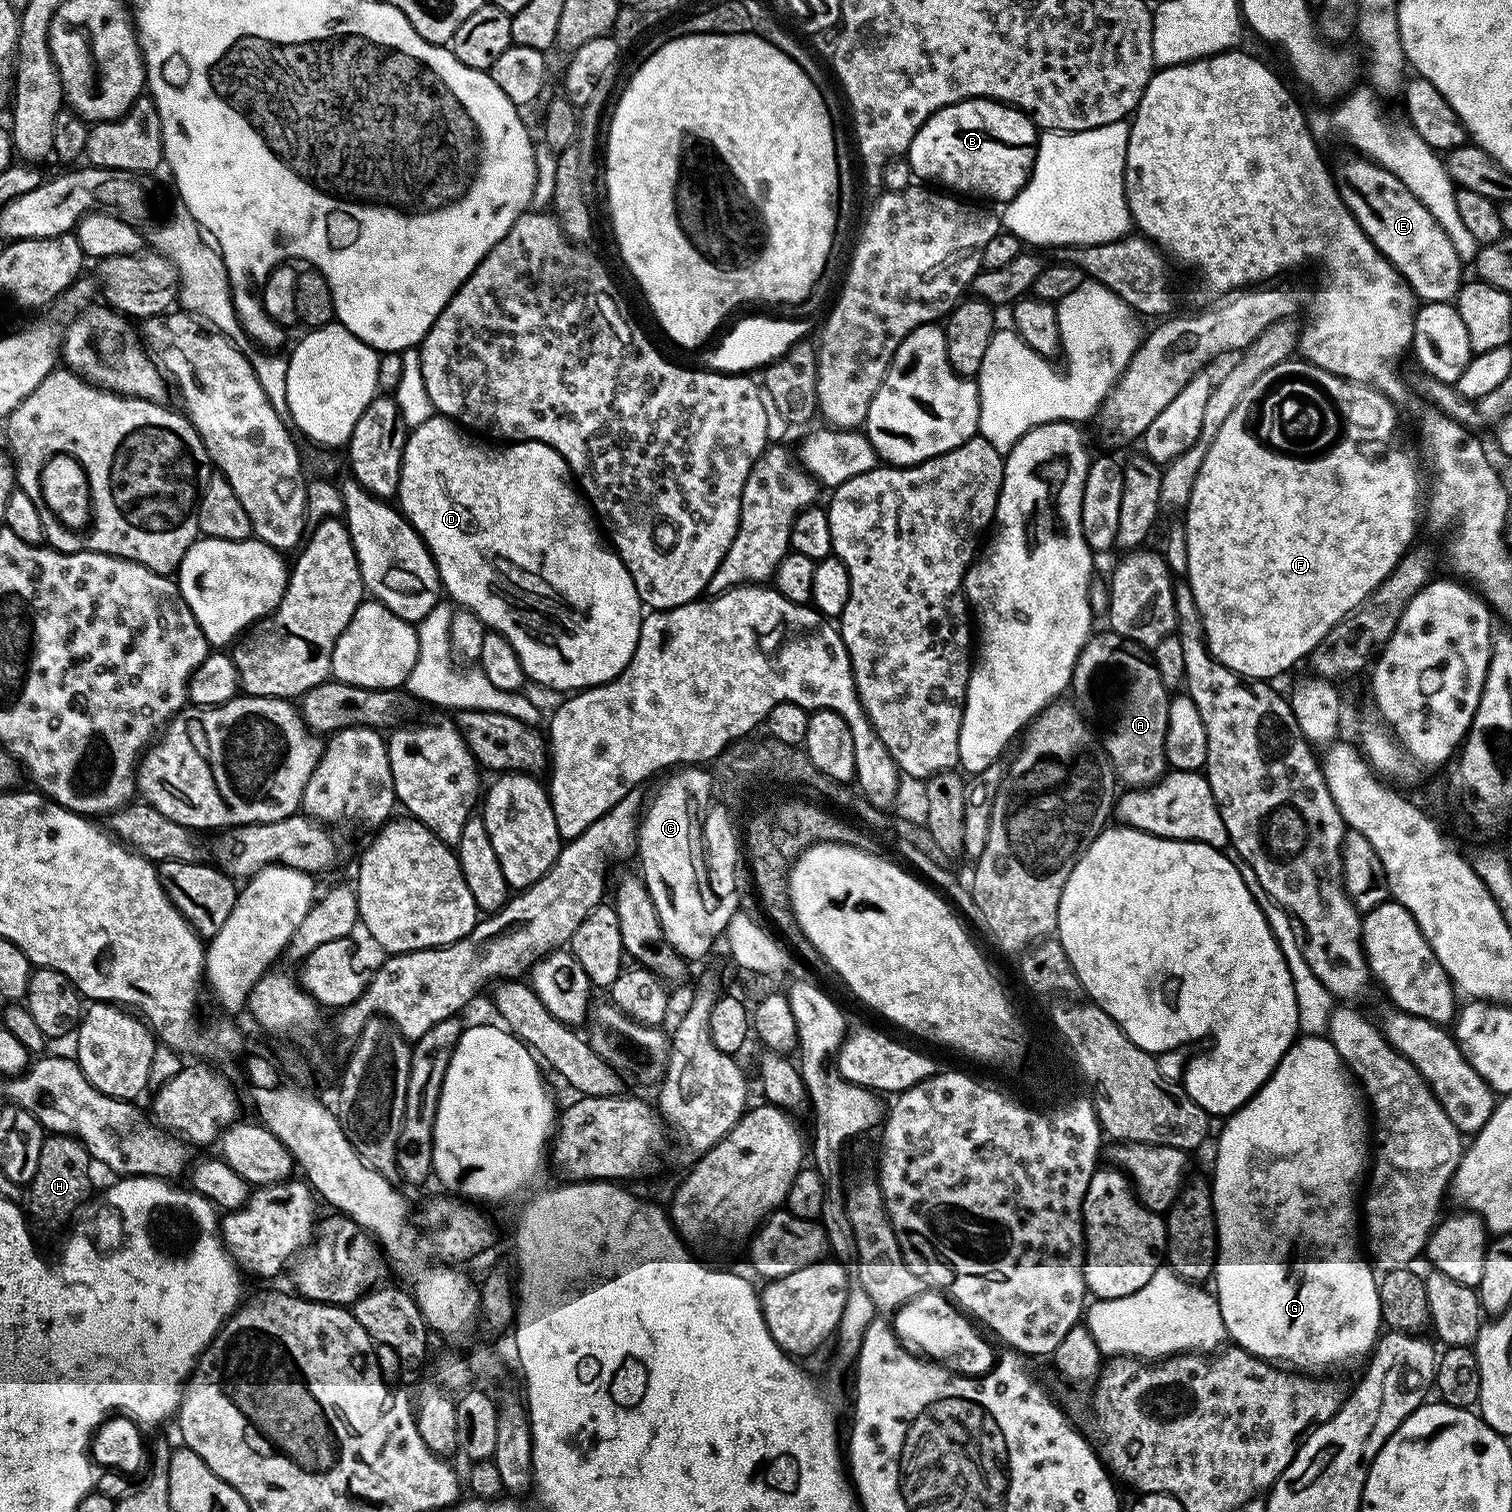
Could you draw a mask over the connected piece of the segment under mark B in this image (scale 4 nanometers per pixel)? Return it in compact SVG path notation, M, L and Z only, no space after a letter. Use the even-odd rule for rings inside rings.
M960 100L938 110L920 127L906 159L921 181L941 180L953 193L1007 202L1020 195L1032 175L1037 143L1036 125L1012 105L998 100Z

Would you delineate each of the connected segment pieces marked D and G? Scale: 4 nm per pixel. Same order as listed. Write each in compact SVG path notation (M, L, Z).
M439 414L431 416L428 421L411 429L404 442L404 453L400 463L400 485L396 491L400 511L412 523L414 530L424 539L424 545L430 550L447 599L453 605L474 613L483 622L485 629L503 634L510 642L510 646L514 646L518 662L522 662L522 670L531 683L533 680L544 688L557 688L558 691L564 692L560 694L571 694L610 682L627 666L638 646L642 605L638 590L634 586L634 578L630 578L626 566L620 560L620 555L609 547L605 537L599 531L595 532L598 524L594 519L594 513L587 499L578 491L572 471L562 458L562 454L558 454L558 450L533 440L508 442L503 446L483 442L488 443L469 434L455 420L449 420L447 416Z
M1301 1035L1286 1050L1286 1054L1272 1071L1272 1077L1237 1112L1227 1117L1223 1124L1220 1141L1216 1144L1216 1169L1210 1175L1218 1241L1214 1295L1222 1310L1222 1322L1231 1343L1237 1348L1246 1349L1259 1360L1275 1362L1304 1374L1324 1372L1327 1368L1340 1368L1351 1360L1363 1361L1375 1349L1382 1332L1382 1323L1378 1276L1367 1259L1360 1260L1362 1244L1361 1241L1360 1244L1356 1241L1356 1235L1359 1232L1361 1235L1362 1232L1358 1197L1365 1187L1366 1173L1370 1168L1370 1108L1355 1075L1344 1065L1344 1059L1340 1057L1338 1050L1334 1050L1334 1046L1323 1035Z

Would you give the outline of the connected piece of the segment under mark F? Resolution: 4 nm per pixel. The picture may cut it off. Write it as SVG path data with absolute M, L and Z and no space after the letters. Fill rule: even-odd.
M1307 364L1304 372L1312 372L1312 376L1320 376L1320 384L1328 384L1328 392L1340 400L1340 408L1344 408L1344 416L1348 416L1348 444L1336 441L1336 452L1328 452L1328 460L1316 460L1316 464L1296 464L1296 454L1272 456L1272 452L1264 452L1256 440L1248 440L1244 436L1244 412L1230 410L1230 418L1222 422L1218 434L1214 434L1214 442L1210 442L1210 450L1206 450L1206 458L1202 458L1202 466L1198 470L1198 478L1194 478L1194 490L1188 499L1188 506L1183 513L1182 523L1188 547L1188 575L1186 583L1192 588L1194 602L1198 602L1198 610L1204 627L1207 649L1212 658L1222 666L1234 670L1245 680L1275 681L1275 676L1288 672L1300 659L1311 657L1313 650L1349 616L1360 603L1398 566L1405 552L1413 547L1416 536L1416 519L1422 516L1422 488L1420 492L1420 472L1412 461L1412 456L1400 445L1396 437L1397 405L1393 404L1383 392L1368 384L1354 384L1340 376L1330 374L1313 364Z

